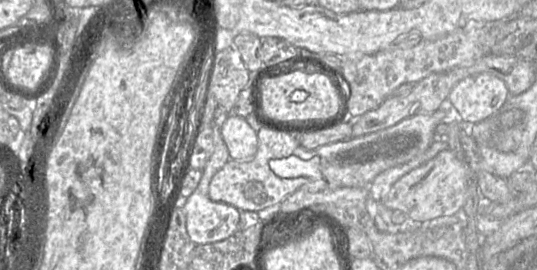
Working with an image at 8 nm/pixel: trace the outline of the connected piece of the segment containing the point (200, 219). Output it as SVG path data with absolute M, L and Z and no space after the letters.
M213 127L213 152L202 170L197 187L185 200L183 205L186 218L186 230L189 238L196 245L224 240L238 230L240 211L229 204L212 201L208 196L208 187L213 175L230 160L220 128Z

